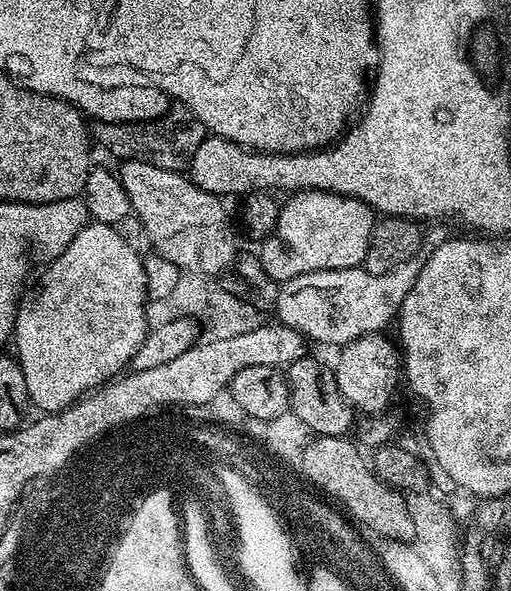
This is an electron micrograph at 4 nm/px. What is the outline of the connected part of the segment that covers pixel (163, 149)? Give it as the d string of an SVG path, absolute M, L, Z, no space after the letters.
M182 106L168 107L166 114L156 120L146 120L144 123L137 124L100 124L96 123L93 128L93 140L99 144L111 156L116 156L116 161L136 160L137 162L149 162L149 166L157 166L161 170L170 172L183 172L188 167L197 154L197 146L208 136L207 127L197 119L187 108Z

